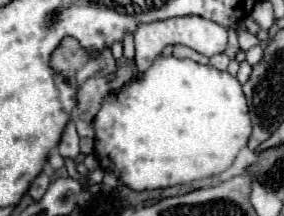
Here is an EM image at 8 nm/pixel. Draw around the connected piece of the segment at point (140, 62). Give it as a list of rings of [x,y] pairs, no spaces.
[[[183,16],[183,18],[169,18],[163,22],[151,22],[143,24],[135,32],[135,64],[137,72],[145,72],[149,64],[167,48],[167,46],[187,46],[195,52],[211,58],[215,54],[225,52],[227,48],[227,30],[211,20],[205,20],[201,16]]]

